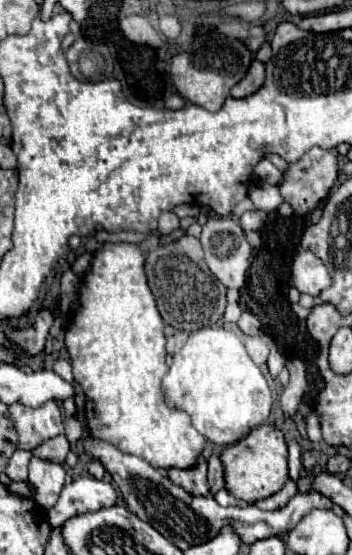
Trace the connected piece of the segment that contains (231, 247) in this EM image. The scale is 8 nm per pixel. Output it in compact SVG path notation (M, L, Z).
M210 218L202 226L202 236L200 236L202 248L204 248L204 258L212 274L226 286L226 288L242 288L246 282L246 272L252 264L252 246L248 244L244 230L234 218Z

